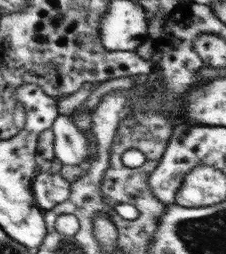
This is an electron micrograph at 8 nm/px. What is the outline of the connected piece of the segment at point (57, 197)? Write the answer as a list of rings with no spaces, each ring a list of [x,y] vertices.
[[[37,172],[32,181],[32,192],[37,206],[42,210],[53,210],[55,205],[69,199],[70,183],[61,174]]]

